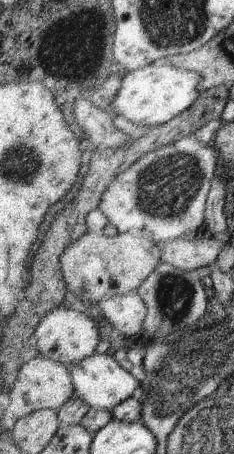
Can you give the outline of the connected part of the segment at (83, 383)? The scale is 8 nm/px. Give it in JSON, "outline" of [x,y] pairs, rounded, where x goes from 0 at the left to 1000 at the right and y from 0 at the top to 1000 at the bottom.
{"outline":[[[479,775],[444,782],[410,778],[397,786],[355,793],[308,808],[308,824],[325,872],[355,877],[393,901],[487,907],[526,885],[598,868],[603,846],[573,833],[564,819],[521,811],[513,797],[496,797]]]}

